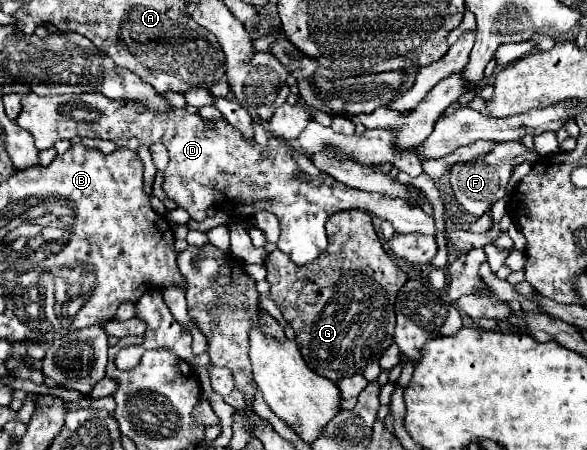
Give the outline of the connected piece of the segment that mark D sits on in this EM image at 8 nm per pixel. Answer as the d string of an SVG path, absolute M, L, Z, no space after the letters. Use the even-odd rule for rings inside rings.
M95 92L63 96L25 94L21 104L23 110L17 116L17 124L33 134L39 150L47 150L55 142L71 138L111 140L117 148L129 150L161 142L169 150L169 166L163 172L163 192L181 204L193 220L205 220L207 208L211 206L217 206L219 210L223 208L231 216L235 214L239 218L249 218L259 210L269 210L281 222L281 238L277 248L297 266L313 262L321 252L325 252L325 222L339 210L367 210L381 220L389 220L399 234L437 234L433 216L427 216L421 208L411 206L407 200L347 188L315 168L311 158L305 154L293 150L291 156L291 150L283 144L283 140L269 138L269 156L267 160L261 160L259 146L249 144L231 124L215 122L215 126L209 126L185 108L173 108L171 116L155 116L141 104L111 100Z

